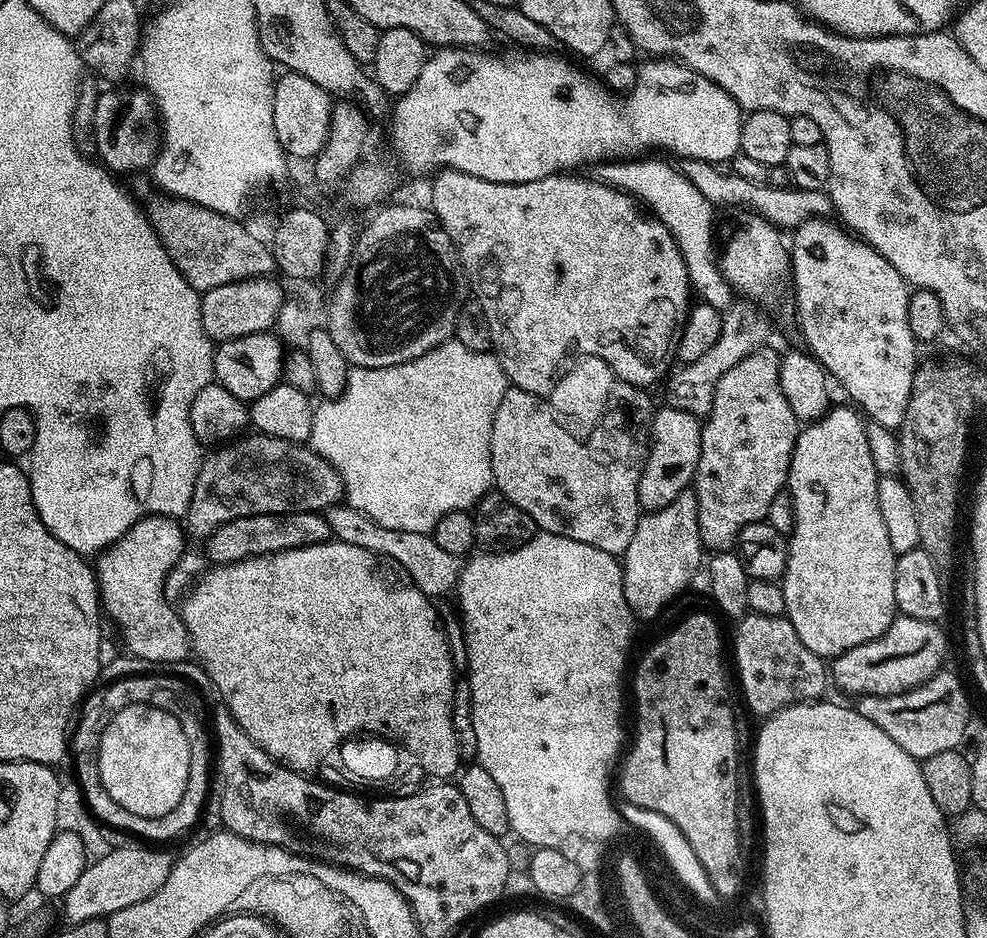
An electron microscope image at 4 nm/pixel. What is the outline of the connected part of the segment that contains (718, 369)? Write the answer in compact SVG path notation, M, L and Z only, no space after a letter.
M740 298L737 299L731 306L727 308L727 310L723 313L724 321L722 322L722 334L718 334L718 342L714 342L714 346L710 346L710 350L706 350L706 354L702 354L702 358L698 358L694 362L690 364L683 363L680 366L680 370L678 372L673 371L671 375L667 377L666 385L668 384L668 389L665 390L664 396L666 399L667 407L673 408L674 410L686 410L690 414L694 414L695 416L704 418L707 417L708 412L712 409L712 403L714 402L714 390L718 386L718 378L722 374L726 374L726 370L730 370L730 366L738 366L738 362L742 362L742 358L746 358L751 354L751 352L756 352L758 349L765 347L769 343L768 335L772 332L772 324L768 321L768 316L766 313L763 312L761 305L759 303L753 302L747 298Z

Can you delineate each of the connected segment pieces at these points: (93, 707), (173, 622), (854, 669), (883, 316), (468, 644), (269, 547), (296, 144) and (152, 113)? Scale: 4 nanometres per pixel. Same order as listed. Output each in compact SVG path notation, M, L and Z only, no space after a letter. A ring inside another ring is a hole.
M100 700L83 701L82 707L78 712L78 719L74 724L74 731L70 736L70 752L76 755L75 779L78 781L80 790L83 793L83 801L88 806L88 811L93 817L96 816L104 824L109 824L112 828L121 828L124 832L133 832L133 837L139 838L144 842L160 842L156 840L172 840L175 836L180 836L183 832L188 832L196 824L196 819L200 816L200 811L204 808L204 799L208 796L208 774L210 774L209 764L190 764L190 774L186 782L186 790L182 794L182 802L170 810L170 814L161 816L158 820L147 820L141 816L130 814L130 810L122 810L100 781L100 771L96 755L100 749L100 735L104 731L100 729ZM80 720L80 721L79 721ZM141 836L141 837L140 837Z
M145 516L95 561L103 611L120 627L129 653L152 666L171 666L190 656L190 637L179 611L164 598L164 579L186 550L186 532L170 516Z
M900 614L881 636L854 646L830 664L830 680L852 698L893 696L926 683L941 671L944 660L944 632L939 623Z
M817 218L802 222L794 229L790 236L790 284L796 287L796 316L800 319L800 332L804 335L807 351L819 360L824 368L825 373L833 381L836 380L842 387L848 391L848 396L853 405L857 409L862 410L863 415L869 421L878 426L886 426L893 430L899 429L903 419L906 418L907 403L910 402L911 384L914 382L915 374L918 369L918 361L916 362L916 348L918 341L914 338L914 334L910 330L910 322L908 321L908 298L910 295L910 285L908 281L902 278L902 274L898 274L898 270L894 270L894 266L890 266L890 262L886 262L886 258L882 258L882 254L878 254L878 250L874 250L859 236L853 234L849 229L841 226L839 223L831 224L833 221L828 218Z
M540 532L520 548L511 548L509 552L476 555L469 555L463 561L458 583L458 612L462 617L466 671L468 670L466 679L472 695L472 721L476 735L475 759L488 771L490 778L498 782L502 798L506 798L508 823L519 839L536 848L560 848L563 840L568 840L571 836L581 842L585 837L600 834L600 822L607 822L614 810L614 804L608 797L608 767L616 755L621 755L620 739L624 732L620 729L620 675L624 672L624 659L628 656L632 620L634 621L634 613L629 608L624 593L621 561L594 546L586 546L582 542L574 542L570 538L549 532Z
M289 510L278 514L258 514L231 520L208 538L206 552L209 557L220 556L220 564L237 564L255 556L273 556L276 552L314 546L331 539L333 534L324 514Z
M285 71L284 77L274 84L274 134L281 148L289 157L296 160L311 161L323 152L330 134L333 97L318 82L302 78L302 74Z
M101 91L94 110L94 134L96 135L96 156L99 163L113 174L119 172L140 172L143 168L151 169L160 155L162 147L162 125L160 113L147 91L107 92Z

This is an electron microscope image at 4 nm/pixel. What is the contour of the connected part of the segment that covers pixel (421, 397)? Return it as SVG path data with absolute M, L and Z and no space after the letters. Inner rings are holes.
M454 338L447 340L444 344L439 344L434 350L427 352L425 356L419 356L413 360L407 360L401 364L394 366L382 366L381 368L357 368L355 366L349 367L348 377L346 378L346 390L342 390L340 396L334 396L323 401L324 405L317 407L312 414L312 438L310 447L312 451L317 452L322 458L326 458L326 462L330 462L330 466L334 466L334 470L338 470L338 474L344 483L344 494L346 497L346 504L357 511L367 513L367 516L373 522L388 527L390 530L400 531L418 531L424 533L431 533L434 526L438 526L438 518L446 518L446 514L451 512L467 512L475 509L478 501L480 501L477 492L470 492L470 478L466 474L454 474L454 472L465 472L465 468L454 468L454 456L448 456L448 440L442 440L442 416L440 414L430 414L430 410L434 410L434 388L440 388L442 384L448 384L444 392L460 392L460 396L472 396L470 390L476 390L476 382L478 382L478 390L482 384L490 384L494 386L494 378L498 376L498 382L504 376L504 371L500 365L500 361L496 359L491 351L475 352L466 346L462 346L462 342L458 342Z

